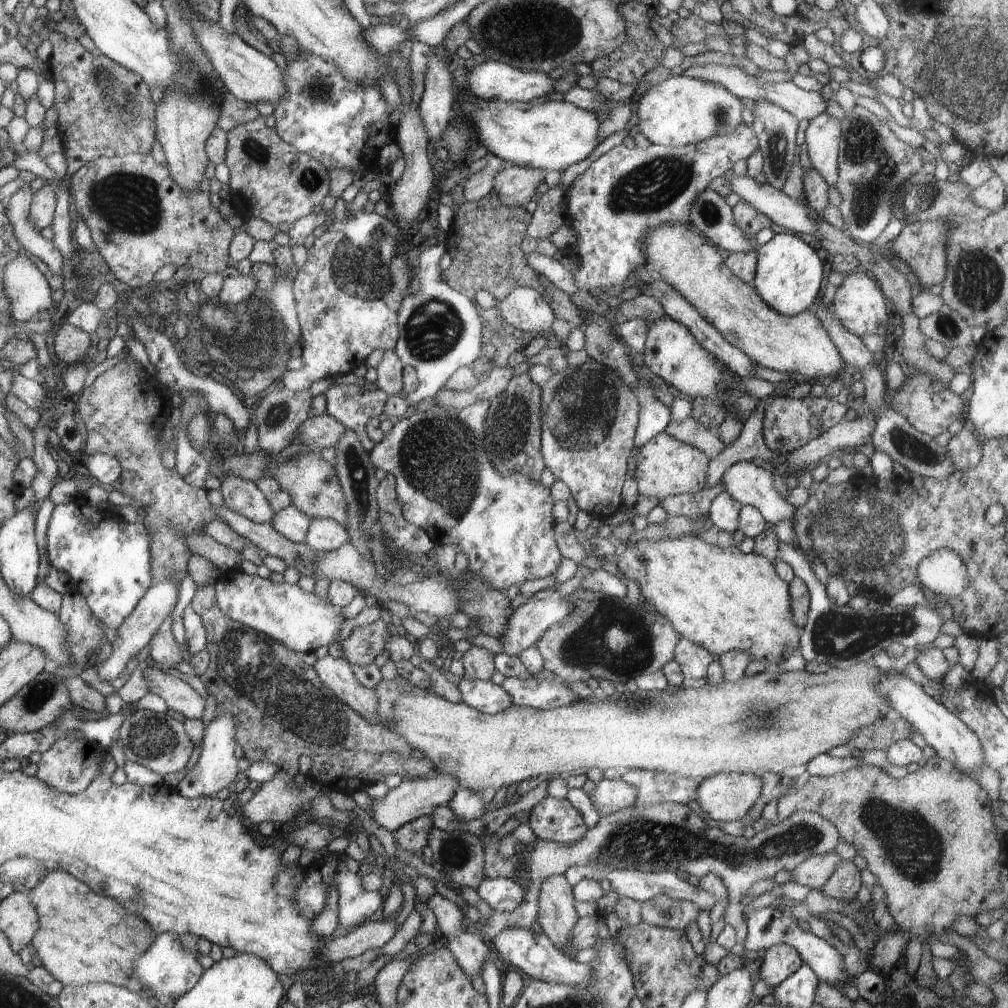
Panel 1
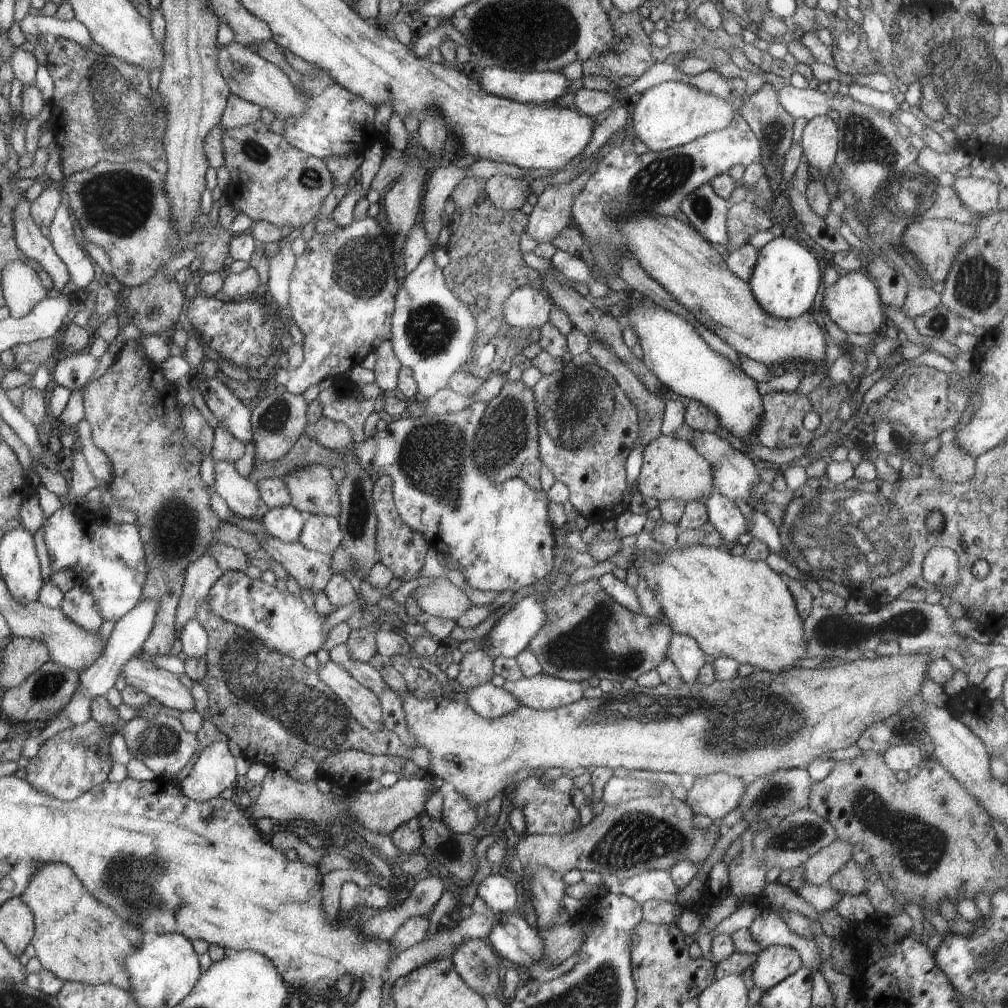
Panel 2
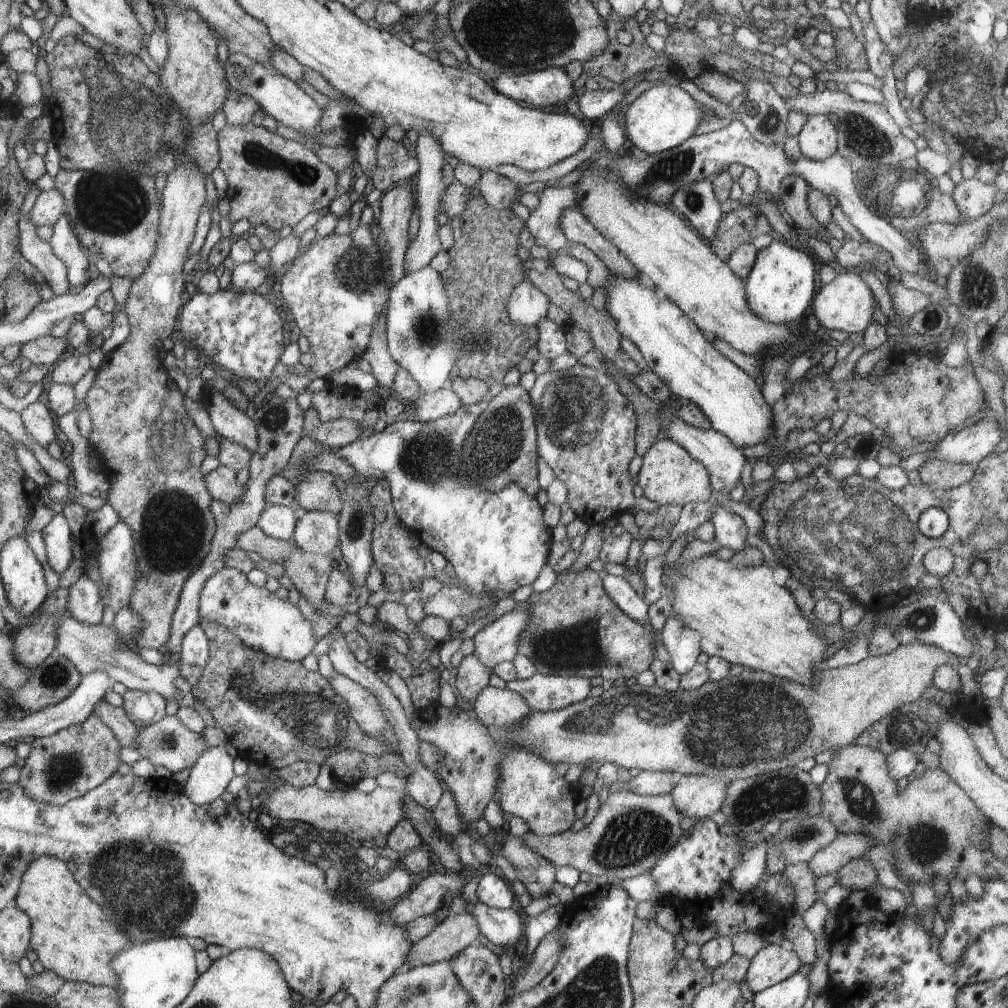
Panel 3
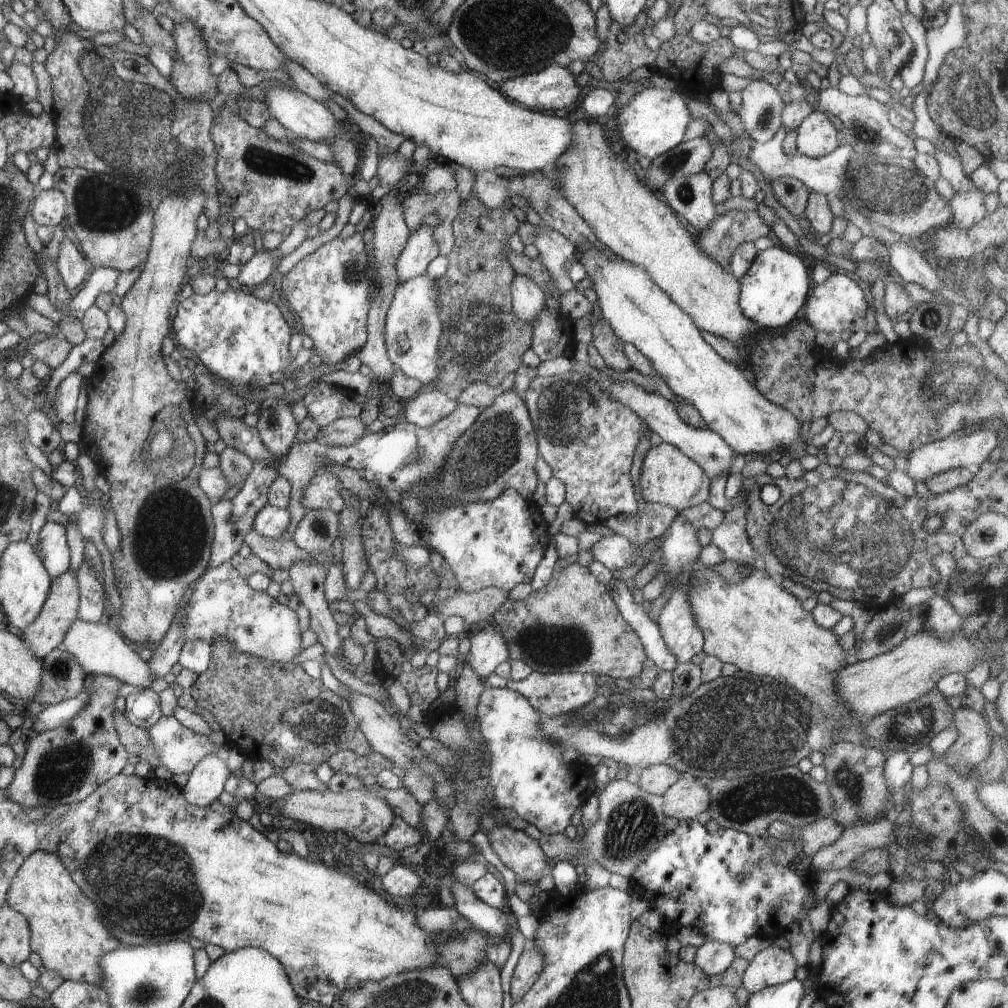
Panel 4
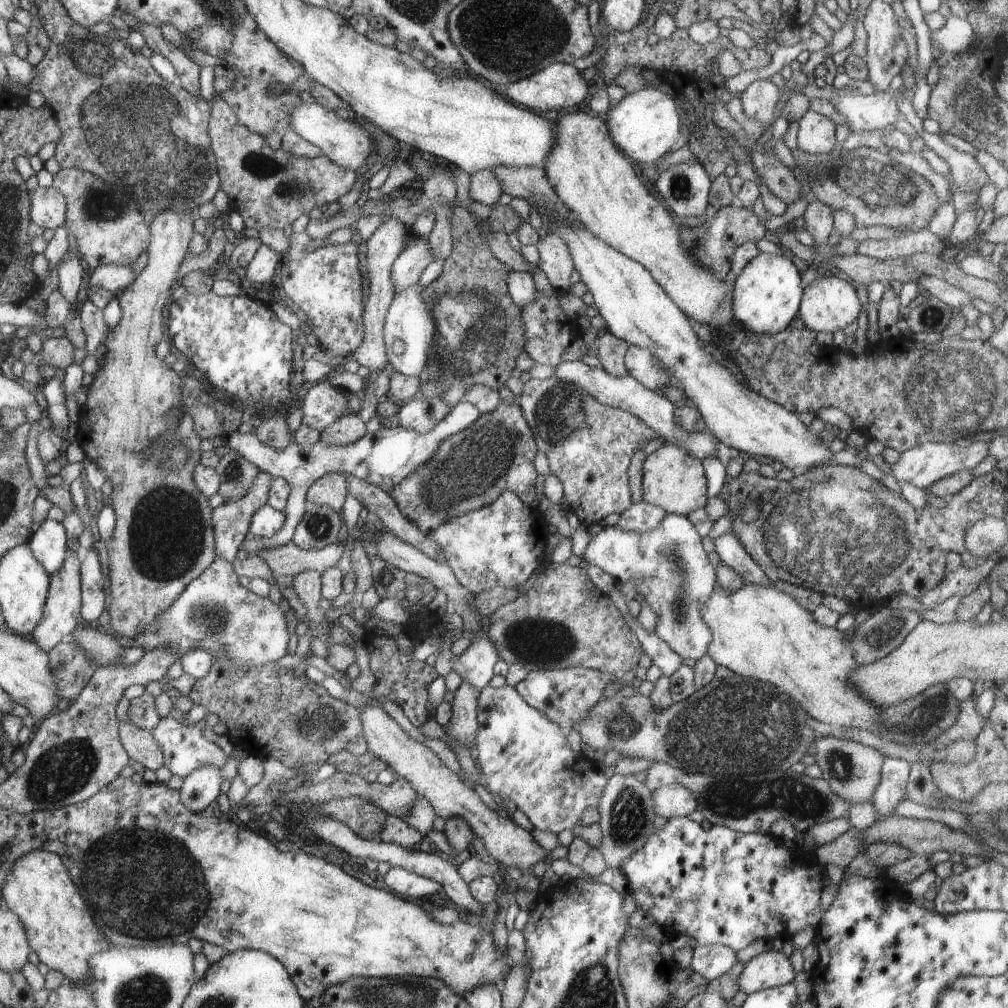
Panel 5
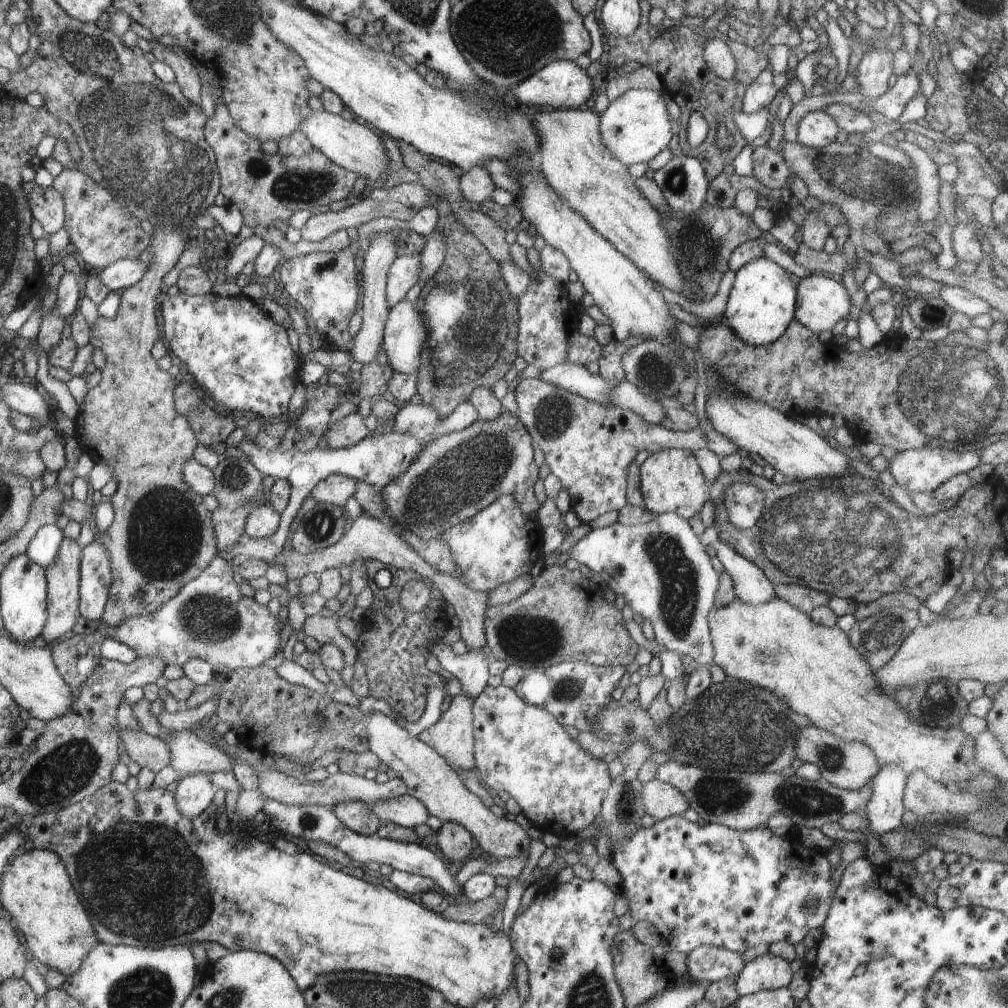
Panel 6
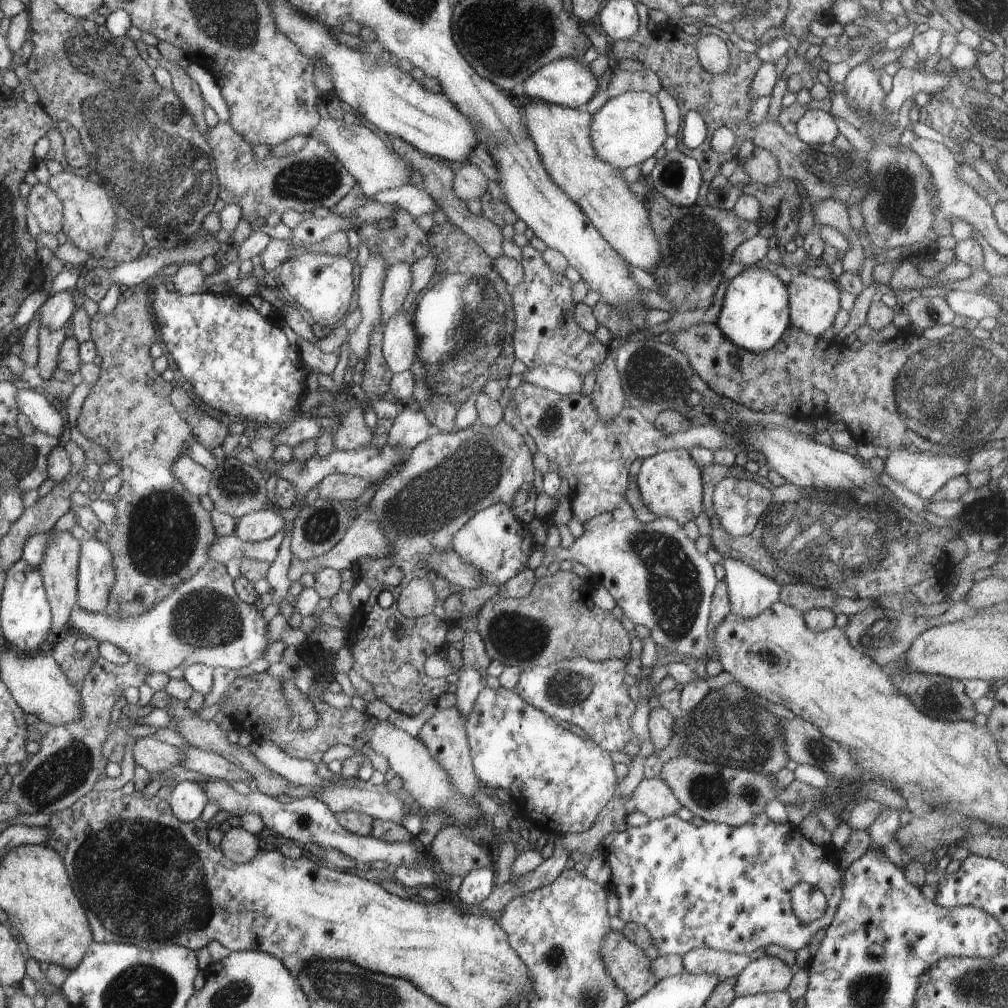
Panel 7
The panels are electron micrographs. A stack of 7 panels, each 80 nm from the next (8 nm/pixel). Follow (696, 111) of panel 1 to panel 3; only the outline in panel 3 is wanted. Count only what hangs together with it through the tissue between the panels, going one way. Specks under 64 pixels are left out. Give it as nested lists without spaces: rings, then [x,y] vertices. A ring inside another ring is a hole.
[[[662,86],[650,88],[628,105],[626,113],[621,114],[621,126],[628,141],[635,147],[644,150],[648,155],[676,148],[696,132],[700,120],[708,117],[719,117],[714,110],[696,102],[684,89],[677,86]]]

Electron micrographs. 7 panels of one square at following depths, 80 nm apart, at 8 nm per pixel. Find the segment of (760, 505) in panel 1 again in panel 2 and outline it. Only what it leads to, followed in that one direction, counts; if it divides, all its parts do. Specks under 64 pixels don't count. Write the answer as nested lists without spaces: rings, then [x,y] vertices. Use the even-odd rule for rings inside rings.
[[[694,431],[689,437],[686,437],[685,440],[711,464],[714,474],[715,491],[723,494],[726,498],[732,500],[734,500],[734,498],[742,498],[747,502],[747,499],[752,496],[750,491],[754,490],[752,489],[752,485],[761,481],[759,470],[756,469],[752,458],[738,449],[734,449],[727,439],[720,437],[716,433]]]

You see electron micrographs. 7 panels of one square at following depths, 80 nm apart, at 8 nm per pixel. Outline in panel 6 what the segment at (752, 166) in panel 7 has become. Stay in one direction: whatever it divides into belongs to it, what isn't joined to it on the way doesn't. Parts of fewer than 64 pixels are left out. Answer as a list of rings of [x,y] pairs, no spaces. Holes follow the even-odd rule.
[[[767,144],[758,146],[753,152],[754,180],[768,188],[789,188],[793,175],[784,158]]]

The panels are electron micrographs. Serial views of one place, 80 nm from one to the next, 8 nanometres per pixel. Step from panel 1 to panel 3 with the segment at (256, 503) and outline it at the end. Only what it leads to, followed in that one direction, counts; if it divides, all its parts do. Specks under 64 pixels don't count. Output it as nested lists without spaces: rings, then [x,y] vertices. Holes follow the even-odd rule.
[[[220,464],[215,470],[205,477],[205,485],[216,501],[233,503],[237,501],[244,492],[244,486],[236,482],[236,473],[227,466]]]

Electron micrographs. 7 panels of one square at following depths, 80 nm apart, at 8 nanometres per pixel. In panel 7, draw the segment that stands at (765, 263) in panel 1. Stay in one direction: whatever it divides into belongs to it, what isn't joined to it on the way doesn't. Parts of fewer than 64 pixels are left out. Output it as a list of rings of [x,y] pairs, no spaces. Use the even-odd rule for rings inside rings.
[[[750,265],[728,284],[722,311],[716,322],[724,336],[738,348],[758,353],[770,350],[790,326],[790,292],[768,269]]]

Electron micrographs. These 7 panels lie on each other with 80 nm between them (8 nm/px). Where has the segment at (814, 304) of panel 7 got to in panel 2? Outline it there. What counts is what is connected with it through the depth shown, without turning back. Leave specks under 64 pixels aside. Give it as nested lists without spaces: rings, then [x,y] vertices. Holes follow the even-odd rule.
[[[863,269],[850,271],[844,276],[839,276],[827,292],[823,303],[820,305],[827,311],[830,318],[847,334],[878,334],[884,324],[885,307],[879,295],[876,283]]]

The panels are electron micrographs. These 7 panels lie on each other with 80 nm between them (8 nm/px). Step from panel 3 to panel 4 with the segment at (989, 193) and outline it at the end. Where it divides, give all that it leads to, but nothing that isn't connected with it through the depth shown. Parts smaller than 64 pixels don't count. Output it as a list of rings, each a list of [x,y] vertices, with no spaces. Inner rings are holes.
[[[975,186],[970,188],[970,192],[955,194],[950,200],[952,225],[966,229],[982,220],[986,215],[985,196],[986,194]]]

